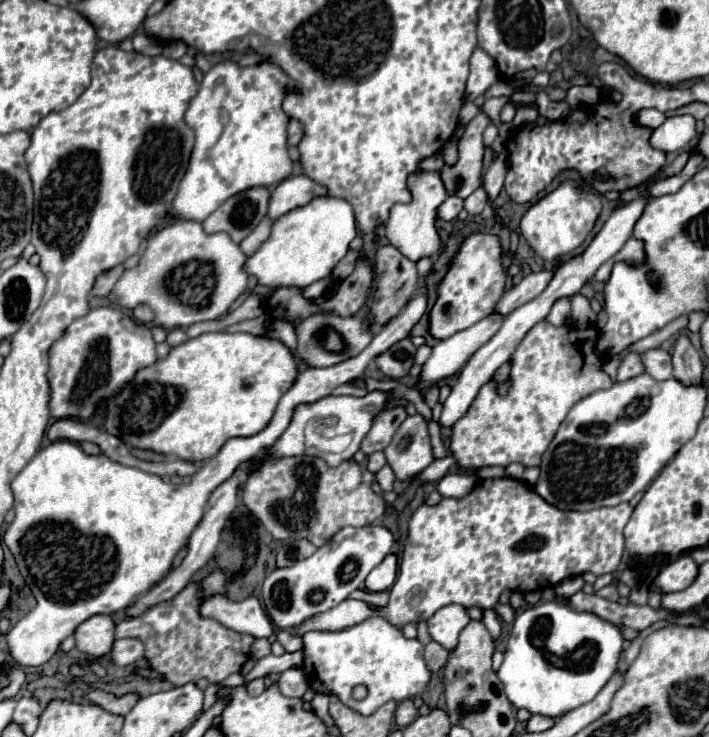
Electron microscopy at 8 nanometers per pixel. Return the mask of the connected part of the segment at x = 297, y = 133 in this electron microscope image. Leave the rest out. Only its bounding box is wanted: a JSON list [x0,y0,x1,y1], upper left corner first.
[287,119,303,145]

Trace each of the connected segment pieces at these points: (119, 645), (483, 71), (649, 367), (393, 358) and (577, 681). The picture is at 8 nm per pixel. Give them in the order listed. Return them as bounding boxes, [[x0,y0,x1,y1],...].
[[109,639,145,667],[467,49,499,101],[641,349,671,381],[375,339,415,379],[497,601,623,717]]

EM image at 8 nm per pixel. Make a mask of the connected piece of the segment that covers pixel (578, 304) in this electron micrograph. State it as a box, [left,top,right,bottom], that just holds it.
[571,293,595,327]

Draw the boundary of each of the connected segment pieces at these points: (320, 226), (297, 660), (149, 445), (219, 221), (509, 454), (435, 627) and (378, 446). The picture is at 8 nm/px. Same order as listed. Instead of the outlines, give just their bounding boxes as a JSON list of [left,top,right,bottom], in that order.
[[245,195,357,289],[245,651,303,685],[103,333,299,461],[205,187,269,243],[451,321,613,471],[427,605,471,651],[361,409,407,455]]

